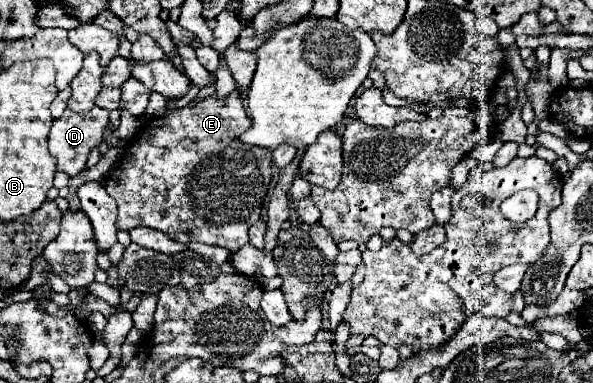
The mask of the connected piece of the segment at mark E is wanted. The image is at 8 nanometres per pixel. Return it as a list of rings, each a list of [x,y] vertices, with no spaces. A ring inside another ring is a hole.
[[[238,93],[226,99],[210,97],[198,105],[188,105],[146,121],[106,181],[106,191],[118,205],[116,227],[122,231],[140,225],[152,227],[180,243],[198,241],[226,247],[232,253],[244,247],[248,243],[248,229],[260,219],[264,197],[272,181],[272,151],[242,143],[240,135],[246,129],[250,129],[250,119],[244,109],[244,99]]]

